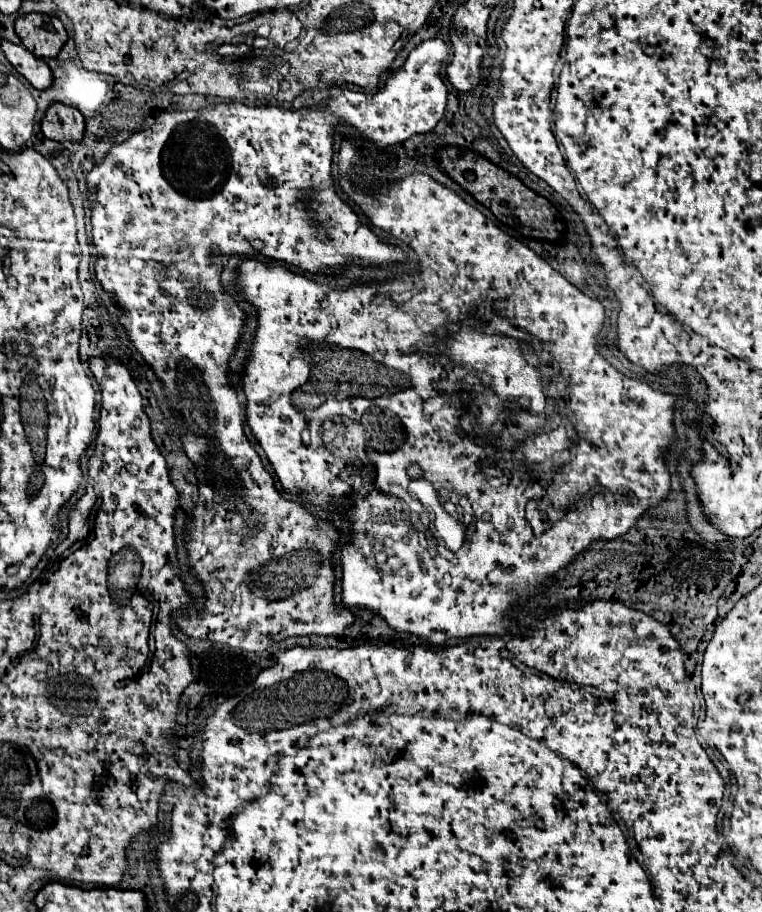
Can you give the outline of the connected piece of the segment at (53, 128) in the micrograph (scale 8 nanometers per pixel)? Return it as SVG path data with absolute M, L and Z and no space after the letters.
M53 103L41 121L41 129L47 139L77 143L85 135L85 117L75 107Z

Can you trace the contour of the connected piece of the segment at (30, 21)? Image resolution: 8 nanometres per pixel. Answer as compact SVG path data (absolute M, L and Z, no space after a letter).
M27 13L15 21L15 33L21 43L37 57L53 59L67 41L67 31L55 15Z

